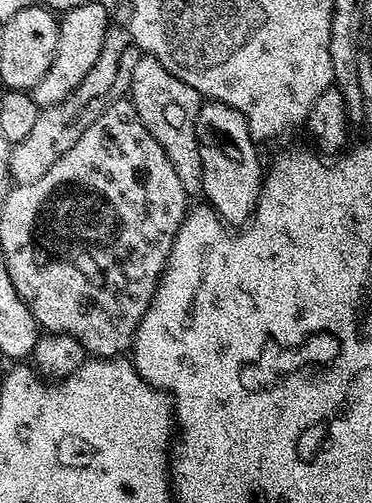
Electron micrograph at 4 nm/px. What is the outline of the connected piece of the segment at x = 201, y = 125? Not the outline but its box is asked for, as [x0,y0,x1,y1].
[196,100,264,226]

